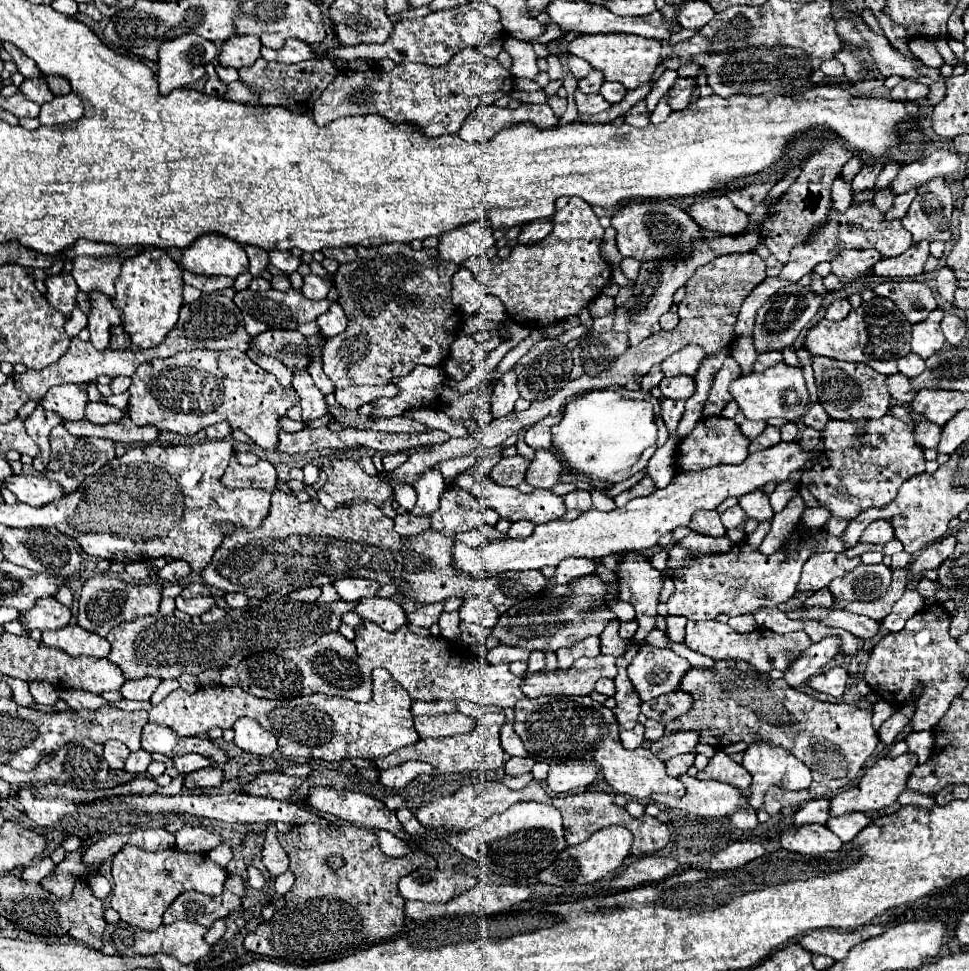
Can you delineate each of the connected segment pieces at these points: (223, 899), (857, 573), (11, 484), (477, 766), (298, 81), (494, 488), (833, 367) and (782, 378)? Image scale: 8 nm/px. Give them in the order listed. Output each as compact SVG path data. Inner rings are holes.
M228 875L226 887L222 895L208 897L198 891L186 891L176 897L176 901L166 909L164 923L170 925L178 919L200 923L204 927L212 927L216 919L224 919L230 911L240 907L240 899L244 895L244 881L238 875Z
M884 563L858 565L850 575L834 579L830 591L838 601L876 601L886 595L892 583L892 571Z
M12 475L10 479L6 479L4 485L18 497L18 501L34 507L42 507L64 497L64 489L60 487L60 483L50 481L44 475Z
M498 715L498 719L482 719L478 721L478 727L474 731L470 731L468 735L458 735L454 737L446 737L443 739L420 739L414 745L402 747L394 753L390 753L388 757L382 759L374 759L378 763L380 769L390 769L394 765L400 765L404 761L424 761L436 767L434 775L452 775L452 773L470 773L470 771L494 771L504 763L504 751L500 747L500 735L498 729L502 727L502 723L506 721L506 717Z
M256 59L250 67L240 67L240 81L244 81L250 87L256 87L262 91L260 105L282 105L294 113L310 113L314 101L320 97L320 93L328 87L328 83L338 75L338 69L330 59L310 59L294 65L274 63L266 59Z
M460 473L454 481L458 487L466 489L468 493L472 493L474 497L478 497L480 501L484 501L488 507L492 507L502 519L508 519L508 521L532 521L532 523L548 523L548 521L554 521L558 517L562 517L566 513L566 507L562 503L562 497L554 495L552 491L546 491L546 489L534 489L532 493L520 493L518 489L510 489L510 487L502 487L502 485L496 485L490 477L484 477L484 475L476 475L476 473Z
M814 357L812 367L818 387L818 401L824 405L826 413L832 419L842 419L842 421L854 421L860 417L880 419L888 413L890 395L884 383L886 375L876 373L872 367L866 367L866 363L846 363L830 357Z
M778 363L766 369L764 373L740 375L732 383L730 393L734 395L734 401L738 403L746 419L752 419L752 421L768 421L772 417L782 417L786 421L798 421L806 413L806 405L810 397L802 371L798 367L790 367L784 363Z

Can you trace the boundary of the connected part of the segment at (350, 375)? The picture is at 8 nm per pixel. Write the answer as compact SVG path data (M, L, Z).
M404 243L358 247L356 251L358 257L352 263L342 263L334 273L338 303L348 317L348 327L344 333L326 339L322 349L324 373L334 381L336 387L386 385L394 377L408 375L420 363L440 365L446 361L462 319L458 317L460 311L452 303L452 275L458 271L458 265L442 261L436 249L414 251Z

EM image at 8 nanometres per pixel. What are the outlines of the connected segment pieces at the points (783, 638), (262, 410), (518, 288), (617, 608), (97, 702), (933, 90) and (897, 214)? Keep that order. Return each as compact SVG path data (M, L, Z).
M688 621L686 623L686 645L692 651L708 655L708 657L712 657L716 661L720 661L720 659L738 659L738 661L750 663L758 673L770 673L774 669L784 673L802 655L802 651L812 645L812 639L802 631L778 635L778 633L774 633L770 629L758 627L758 629L750 631L750 633L736 633L734 629L730 629L724 623Z
M238 349L186 351L170 359L142 363L132 375L128 391L130 419L136 425L154 425L160 431L194 435L208 425L228 421L232 429L246 433L266 451L276 451L278 447L278 419L300 403L296 391L280 387L272 373L258 367Z
M558 199L556 213L552 217L552 233L534 245L516 245L508 259L500 261L498 257L474 257L468 259L464 267L470 269L474 279L482 285L482 289L490 295L500 297L508 315L528 329L540 329L550 323L558 323L564 317L578 315L584 305L596 299L604 285L612 277L610 265L600 255L600 241L604 237L604 229L598 223L592 207L586 205L582 199Z
M624 601L612 603L612 611L616 613L618 621L632 621L634 619L634 609L628 603L624 603Z
M60 691L60 697L68 703L70 709L98 709L108 703L100 695L90 695L86 691Z
M940 75L940 79L938 81L934 81L934 79L930 79L930 77L918 77L918 81L920 83L924 83L924 85L928 85L930 87L930 93L928 93L928 99L930 99L930 103L932 105L936 105L938 101L942 101L944 99L944 91L946 91L946 77L944 75Z
M908 191L908 193L902 193L894 199L894 205L892 209L884 215L886 221L894 221L894 219L904 219L904 215L908 213L908 207L912 203L912 199L916 197L916 191Z

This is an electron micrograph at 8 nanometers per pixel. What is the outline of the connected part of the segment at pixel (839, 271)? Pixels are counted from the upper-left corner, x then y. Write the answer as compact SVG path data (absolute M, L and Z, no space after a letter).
M852 249L852 251L842 251L834 261L832 261L832 273L848 283L858 277L862 277L868 269L872 269L882 255L874 249Z

